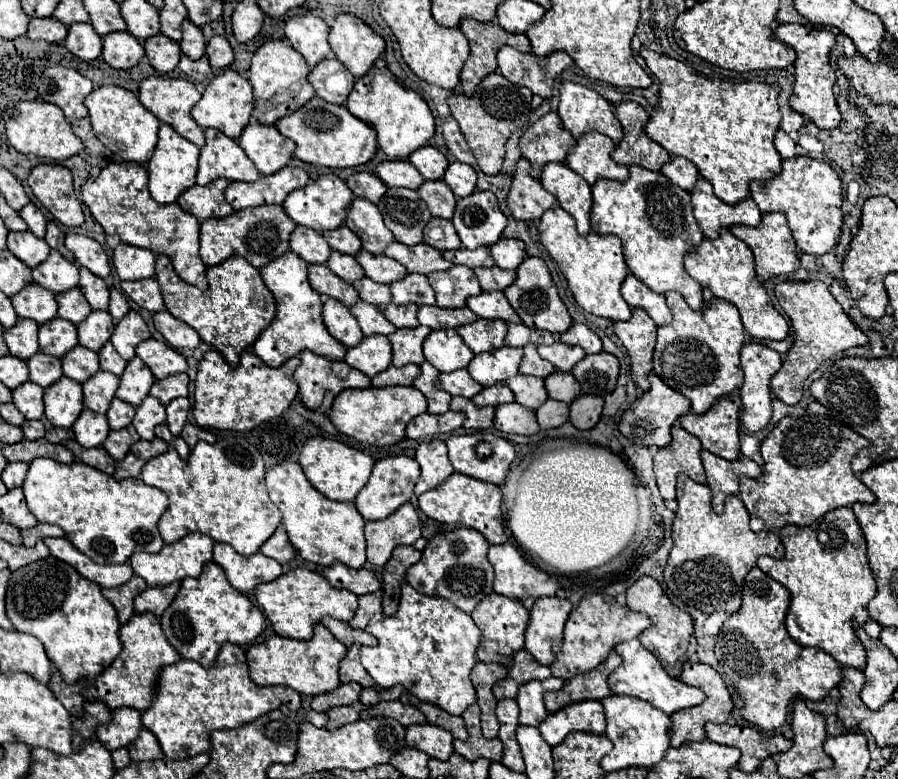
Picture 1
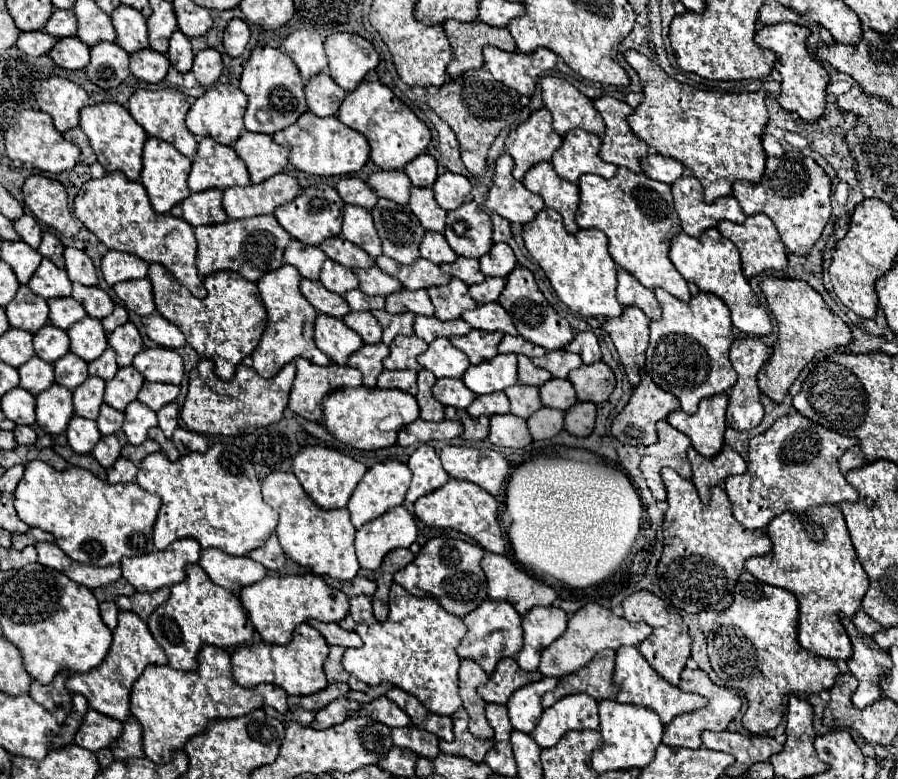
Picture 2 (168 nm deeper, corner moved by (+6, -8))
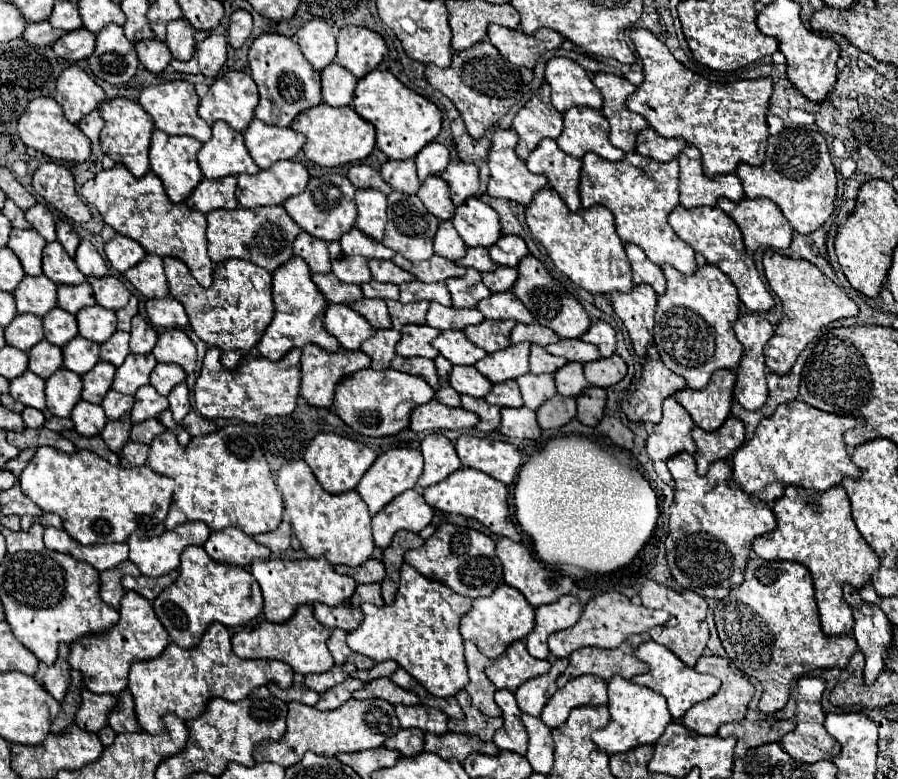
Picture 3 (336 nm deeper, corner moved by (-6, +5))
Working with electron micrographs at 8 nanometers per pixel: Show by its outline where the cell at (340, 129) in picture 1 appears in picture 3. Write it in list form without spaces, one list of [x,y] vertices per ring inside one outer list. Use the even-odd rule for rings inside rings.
[[[319,104],[317,108],[311,108],[307,112],[301,112],[291,128],[295,132],[305,134],[307,142],[303,146],[305,156],[319,164],[319,166],[341,166],[349,162],[361,162],[365,160],[373,148],[375,148],[375,128],[367,120],[363,120],[359,114],[355,114],[353,108],[333,108],[329,104]]]

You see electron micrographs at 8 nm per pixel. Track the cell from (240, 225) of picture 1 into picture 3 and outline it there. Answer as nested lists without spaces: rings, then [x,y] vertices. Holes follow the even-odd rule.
[[[283,206],[265,208],[237,208],[237,210],[213,210],[207,218],[207,242],[209,258],[213,262],[225,262],[229,258],[241,258],[253,262],[269,272],[285,264],[293,256],[293,240],[301,228],[289,218]]]

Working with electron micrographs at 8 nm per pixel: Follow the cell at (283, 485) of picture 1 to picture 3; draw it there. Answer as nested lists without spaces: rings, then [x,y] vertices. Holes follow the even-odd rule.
[[[303,460],[283,464],[277,474],[277,486],[283,494],[285,510],[291,516],[291,526],[295,526],[293,532],[311,558],[323,556],[333,566],[361,566],[371,558],[375,548],[371,538],[371,516],[355,490],[345,494],[325,492]]]

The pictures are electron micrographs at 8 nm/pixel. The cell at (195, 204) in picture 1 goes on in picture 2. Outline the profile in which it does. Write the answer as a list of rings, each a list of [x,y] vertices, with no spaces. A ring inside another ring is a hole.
[[[207,189],[203,193],[191,193],[183,203],[175,205],[171,213],[183,221],[187,221],[191,227],[199,225],[215,225],[225,223],[227,213],[221,207],[223,193],[219,189]]]

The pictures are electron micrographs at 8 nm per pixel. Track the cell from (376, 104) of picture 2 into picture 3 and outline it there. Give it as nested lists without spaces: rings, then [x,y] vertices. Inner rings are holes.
[[[373,70],[357,82],[353,96],[355,112],[371,122],[377,130],[377,148],[389,160],[415,158],[421,148],[433,142],[441,130],[441,110],[427,98],[403,86],[391,72]]]

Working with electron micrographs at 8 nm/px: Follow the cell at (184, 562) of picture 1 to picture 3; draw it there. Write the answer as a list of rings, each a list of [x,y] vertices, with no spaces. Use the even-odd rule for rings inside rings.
[[[189,522],[175,526],[175,530],[167,530],[155,538],[137,538],[129,536],[129,560],[141,570],[143,576],[163,576],[171,570],[179,568],[179,556],[183,548],[197,544],[203,546],[209,538],[209,528],[205,522]]]

